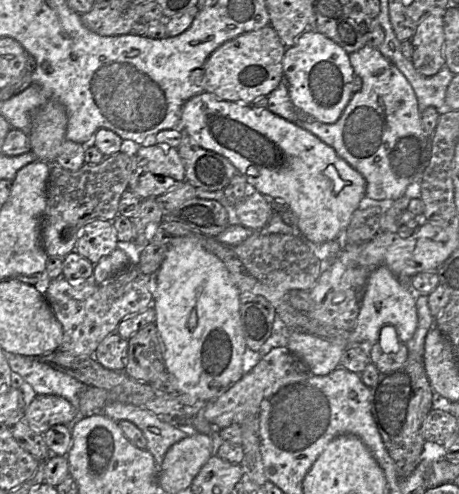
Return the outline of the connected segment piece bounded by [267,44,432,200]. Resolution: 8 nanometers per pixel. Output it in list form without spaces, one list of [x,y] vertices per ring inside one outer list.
[[[366,44],[350,53],[349,60],[355,75],[362,79],[362,88],[352,94],[336,122],[326,124],[299,120],[284,77],[268,95],[267,108],[331,146],[365,178],[366,198],[396,200],[405,194],[411,183],[421,182],[430,160],[432,136],[426,135],[422,128],[417,97],[411,84],[378,48]]]

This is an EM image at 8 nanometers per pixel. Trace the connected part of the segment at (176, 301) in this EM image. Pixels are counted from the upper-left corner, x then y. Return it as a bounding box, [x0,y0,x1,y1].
[153,237,247,402]

